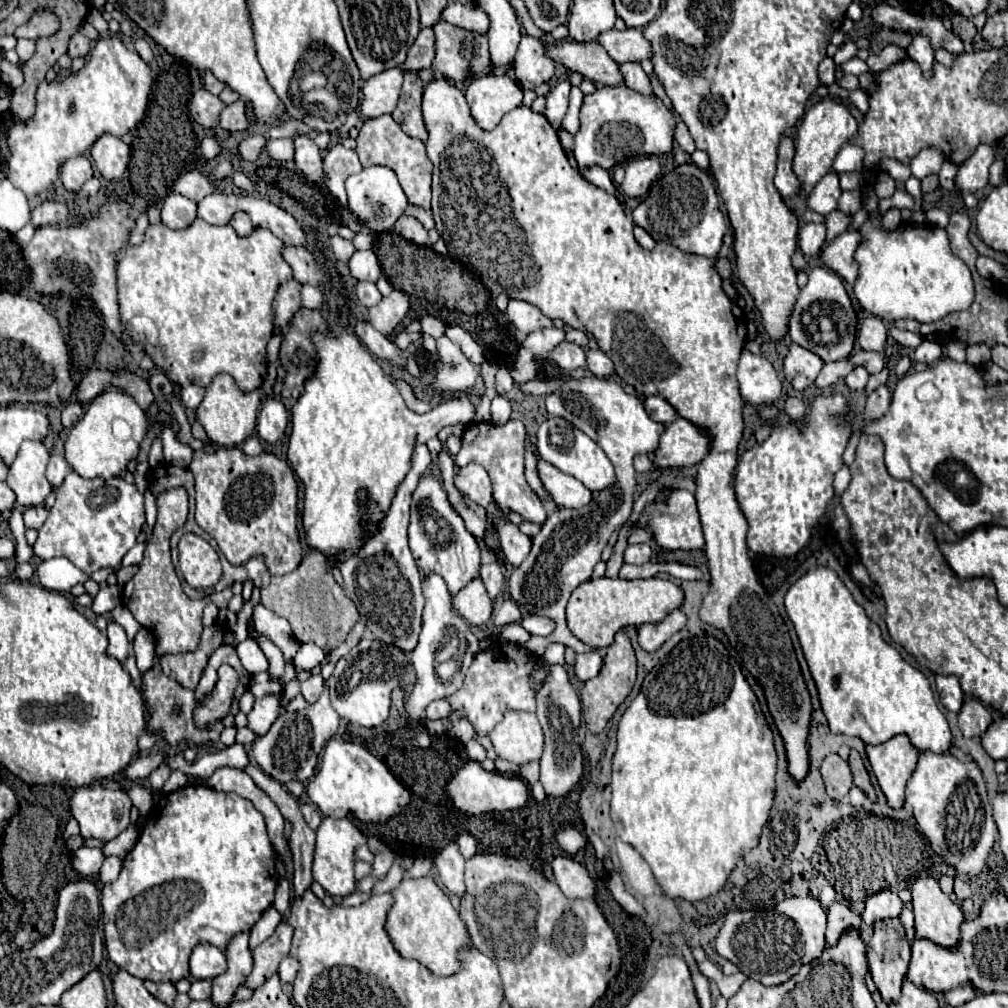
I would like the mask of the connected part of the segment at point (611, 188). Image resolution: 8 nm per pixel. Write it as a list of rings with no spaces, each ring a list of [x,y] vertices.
[[[592,166],[592,168],[588,168],[588,170],[580,170],[580,174],[582,174],[586,180],[590,180],[592,184],[596,184],[596,186],[604,188],[606,192],[616,194],[616,196],[620,198],[620,202],[624,202],[624,200],[622,200],[622,196],[620,196],[620,192],[616,190],[616,186],[614,186],[614,182],[612,182],[612,178],[610,178],[610,172],[608,172],[608,170],[598,168],[598,166]]]

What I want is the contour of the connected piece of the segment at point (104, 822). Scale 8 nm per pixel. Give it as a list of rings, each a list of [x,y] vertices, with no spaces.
[[[102,786],[78,788],[70,800],[70,812],[80,824],[80,832],[86,838],[112,840],[130,824],[130,798],[124,790],[106,790]]]

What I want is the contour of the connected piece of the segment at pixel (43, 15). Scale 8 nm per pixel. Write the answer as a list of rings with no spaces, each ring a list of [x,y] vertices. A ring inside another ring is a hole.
[[[40,12],[36,18],[32,18],[28,24],[22,24],[14,30],[16,38],[32,38],[38,40],[40,36],[50,36],[56,30],[58,22],[54,18],[54,14],[48,12]]]

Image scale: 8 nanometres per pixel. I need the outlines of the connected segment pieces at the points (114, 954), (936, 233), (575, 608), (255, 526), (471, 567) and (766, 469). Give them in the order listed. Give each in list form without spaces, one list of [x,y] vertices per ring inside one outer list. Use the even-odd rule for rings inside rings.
[[[184,786],[182,790],[176,790],[172,794],[164,794],[148,812],[146,816],[146,824],[140,830],[140,838],[136,842],[136,846],[128,852],[128,856],[124,858],[122,864],[122,872],[120,876],[110,882],[104,884],[102,888],[102,920],[104,920],[104,938],[106,938],[106,952],[110,956],[110,960],[130,972],[132,976],[140,978],[140,980],[152,980],[152,982],[172,982],[176,984],[182,978],[190,976],[190,968],[188,968],[188,960],[190,960],[190,952],[198,946],[198,944],[212,944],[218,946],[220,950],[226,950],[228,942],[242,932],[250,932],[252,926],[260,920],[260,916],[272,906],[274,902],[274,892],[278,886],[278,874],[276,874],[276,852],[270,844],[270,838],[266,834],[266,824],[262,814],[254,808],[254,804],[246,798],[240,798],[234,792],[216,792],[210,790],[208,786]]]
[[[872,186],[862,188],[862,208],[868,212],[868,218],[858,230],[862,240],[854,254],[854,260],[858,262],[854,294],[866,312],[884,322],[894,322],[898,318],[936,322],[950,312],[966,310],[974,302],[970,270],[960,258],[954,258],[944,228],[908,222],[894,230],[884,230],[878,212],[878,196]]]
[[[592,578],[582,582],[570,596],[566,620],[572,634],[592,648],[606,648],[614,642],[616,632],[624,626],[640,626],[660,622],[670,610],[682,604],[682,590],[664,578],[622,580],[622,578]]]
[[[232,446],[218,448],[212,454],[204,450],[194,450],[194,458],[188,468],[194,474],[196,482],[196,522],[218,542],[222,554],[228,558],[230,564],[242,566],[250,558],[262,556],[272,576],[282,576],[298,568],[302,558],[302,548],[296,530],[298,486],[294,480],[294,472],[284,460],[266,452],[262,452],[260,456],[246,456],[240,448]]]
[[[426,472],[420,476],[416,490],[412,492],[412,506],[410,506],[410,550],[416,558],[416,564],[422,570],[434,570],[446,580],[450,594],[456,594],[470,578],[478,576],[480,570],[480,548],[476,538],[464,528],[462,518],[454,512],[448,502],[448,494],[442,488],[436,474]]]
[[[820,396],[810,406],[810,418],[802,430],[790,422],[786,426],[774,426],[768,440],[760,446],[752,446],[746,450],[734,470],[734,492],[738,506],[748,522],[748,548],[754,554],[768,554],[768,556],[794,556],[810,538],[812,528],[816,526],[818,518],[824,514],[826,506],[834,498],[832,480],[834,474],[844,466],[842,452],[848,444],[850,430],[846,428],[846,398],[844,396]]]

